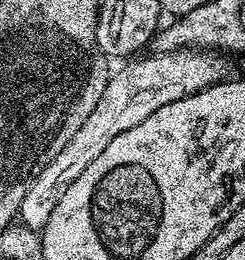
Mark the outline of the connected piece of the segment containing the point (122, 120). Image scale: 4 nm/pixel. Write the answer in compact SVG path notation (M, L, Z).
M179 49L173 53L153 52L152 57L144 56L148 55L140 55L121 64L124 66L109 76L106 91L102 91L102 99L98 99L86 123L82 123L70 143L66 143L66 147L62 147L62 151L58 151L58 155L50 159L48 166L38 174L38 179L30 183L30 191L26 191L18 214L19 224L25 229L44 230L46 219L50 219L50 214L58 205L58 199L62 199L66 187L70 187L70 183L74 183L74 179L78 179L78 175L82 175L82 171L86 171L86 167L90 167L90 163L94 163L94 159L98 159L98 155L106 151L107 145L113 139L118 139L118 135L122 135L122 131L138 127L138 123L142 123L142 119L147 119L149 115L154 115L158 107L166 107L166 103L186 99L211 85L217 85L229 76L229 58L220 51Z

